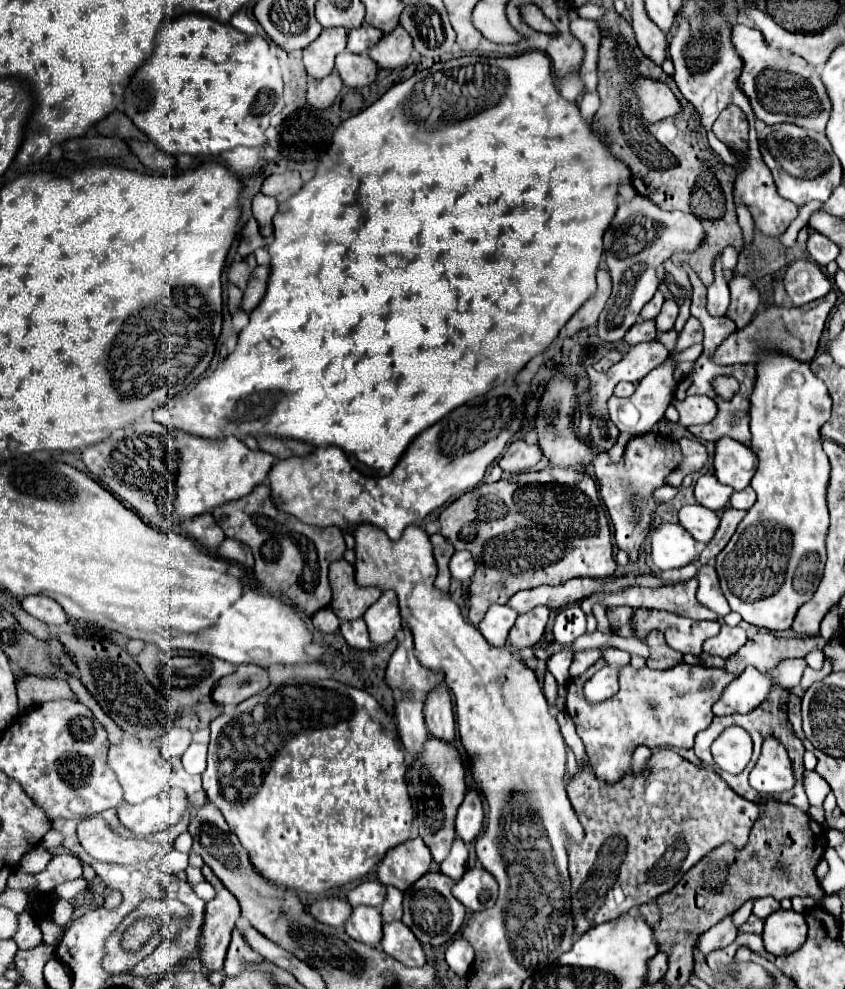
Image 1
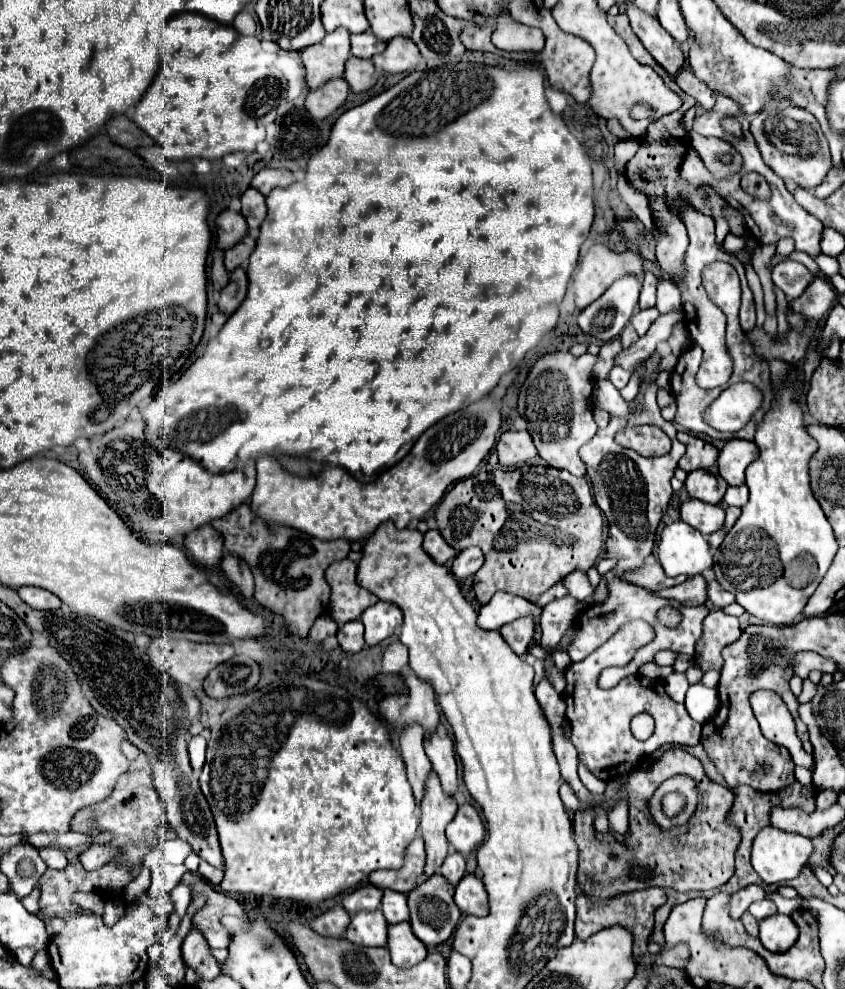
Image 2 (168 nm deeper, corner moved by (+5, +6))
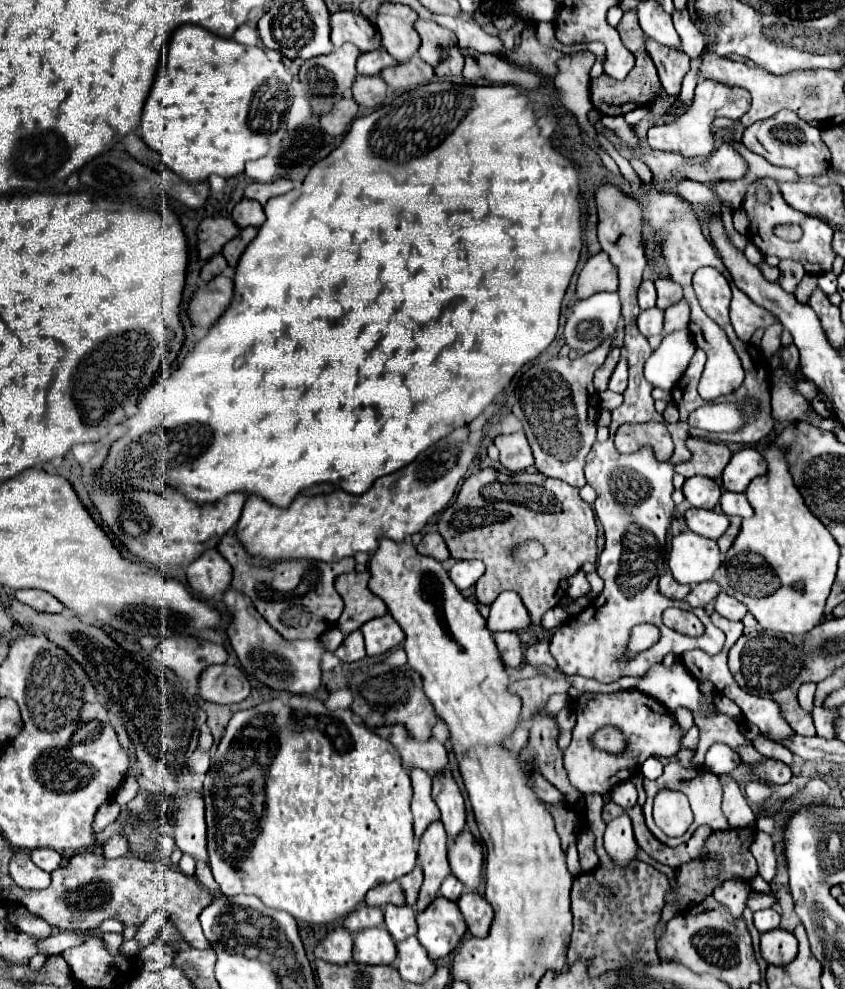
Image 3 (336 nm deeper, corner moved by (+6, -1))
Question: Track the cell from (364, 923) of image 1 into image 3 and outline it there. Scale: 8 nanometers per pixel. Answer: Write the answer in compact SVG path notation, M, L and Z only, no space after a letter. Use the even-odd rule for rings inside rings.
M373 927L353 935L353 959L363 965L393 965L397 947L385 927Z

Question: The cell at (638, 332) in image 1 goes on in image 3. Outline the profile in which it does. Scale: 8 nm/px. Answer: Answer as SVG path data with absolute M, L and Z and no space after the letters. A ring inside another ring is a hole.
M659 307L641 311L639 317L637 317L637 327L645 337L661 335L661 331L663 331L663 311Z

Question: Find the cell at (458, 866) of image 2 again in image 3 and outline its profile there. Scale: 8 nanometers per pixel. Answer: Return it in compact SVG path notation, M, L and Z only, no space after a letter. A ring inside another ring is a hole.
M449 875L443 881L443 885L441 885L441 895L445 899L449 899L449 901L457 901L461 897L461 893L463 893L463 885L459 883L459 879L455 879L453 875Z

